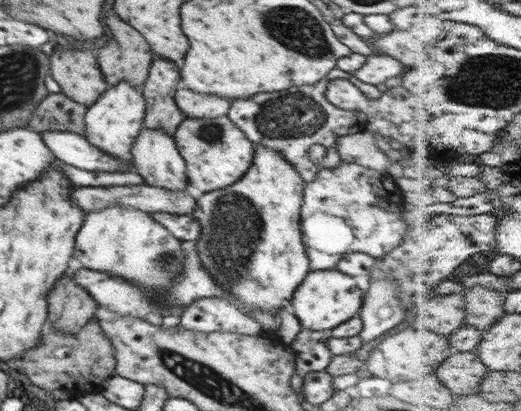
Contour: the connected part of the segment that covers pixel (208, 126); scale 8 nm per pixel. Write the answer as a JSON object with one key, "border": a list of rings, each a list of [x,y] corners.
{"border":[[[225,115],[213,119],[186,117],[178,125],[174,139],[179,153],[187,164],[187,177],[197,194],[233,185],[253,165],[255,144]]]}

